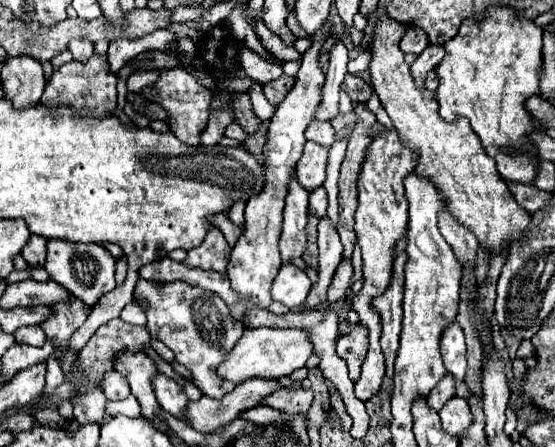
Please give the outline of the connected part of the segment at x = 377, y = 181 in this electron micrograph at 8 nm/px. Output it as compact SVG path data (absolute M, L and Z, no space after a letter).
M386 130L372 136L368 150L364 152L362 170L358 174L358 208L356 208L356 236L364 258L364 286L358 296L354 296L354 310L360 322L366 324L370 332L370 350L363 362L359 380L354 384L354 393L360 400L368 400L378 392L384 380L384 356L380 350L380 318L378 312L370 308L370 300L386 290L392 278L394 264L394 244L406 236L408 230L408 200L404 196L404 176L416 168L416 152L402 144L396 130Z

